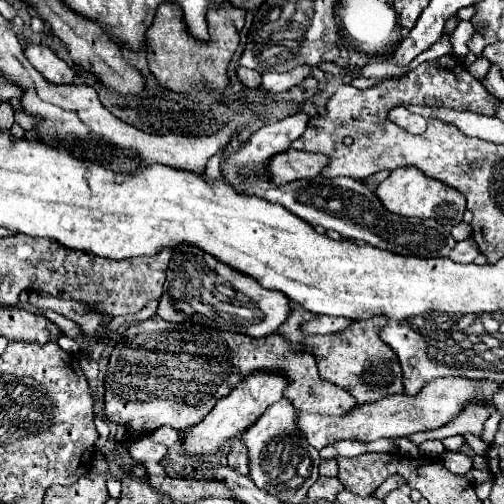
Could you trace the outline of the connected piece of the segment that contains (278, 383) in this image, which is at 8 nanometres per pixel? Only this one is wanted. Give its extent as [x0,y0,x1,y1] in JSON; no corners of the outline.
[181,373,287,457]

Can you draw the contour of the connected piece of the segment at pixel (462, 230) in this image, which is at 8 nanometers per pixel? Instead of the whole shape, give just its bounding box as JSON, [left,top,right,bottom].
[453,221,471,241]

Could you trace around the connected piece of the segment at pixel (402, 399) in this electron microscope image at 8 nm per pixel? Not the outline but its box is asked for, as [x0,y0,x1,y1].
[299,377,499,449]

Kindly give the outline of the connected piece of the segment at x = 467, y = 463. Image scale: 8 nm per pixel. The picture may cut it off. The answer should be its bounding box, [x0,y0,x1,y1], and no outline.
[441,451,473,475]

